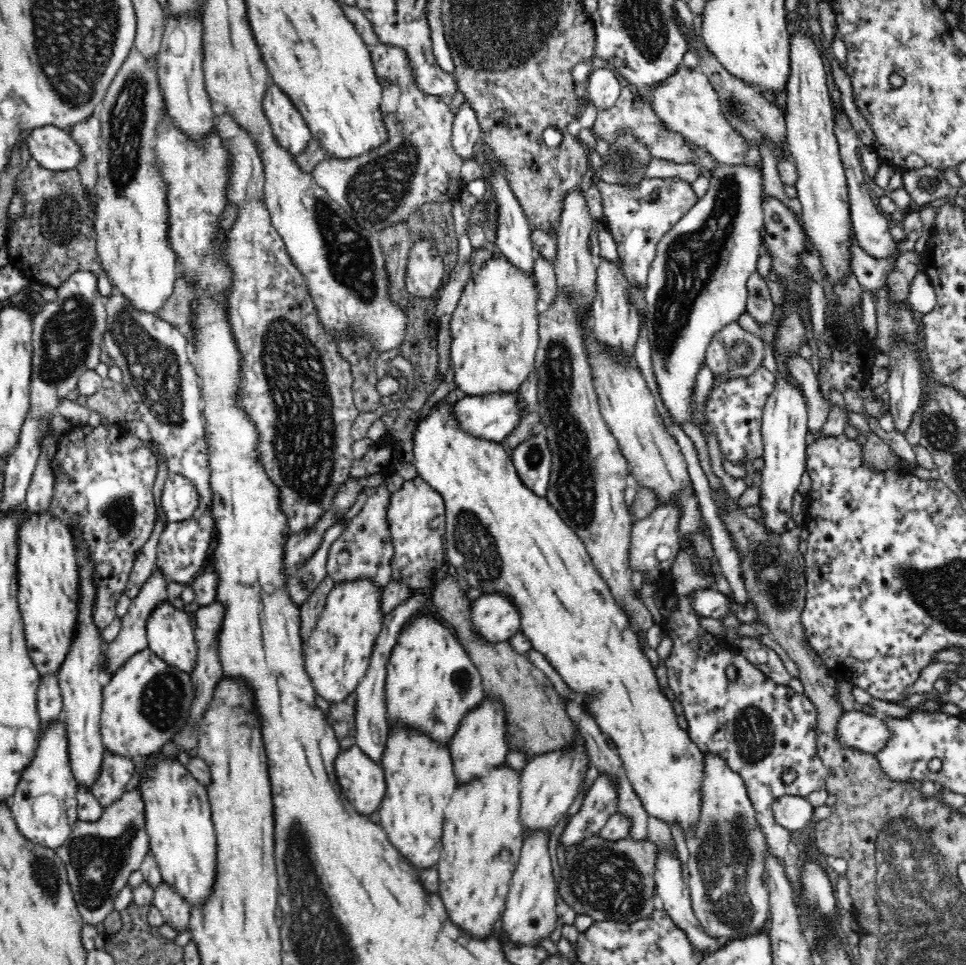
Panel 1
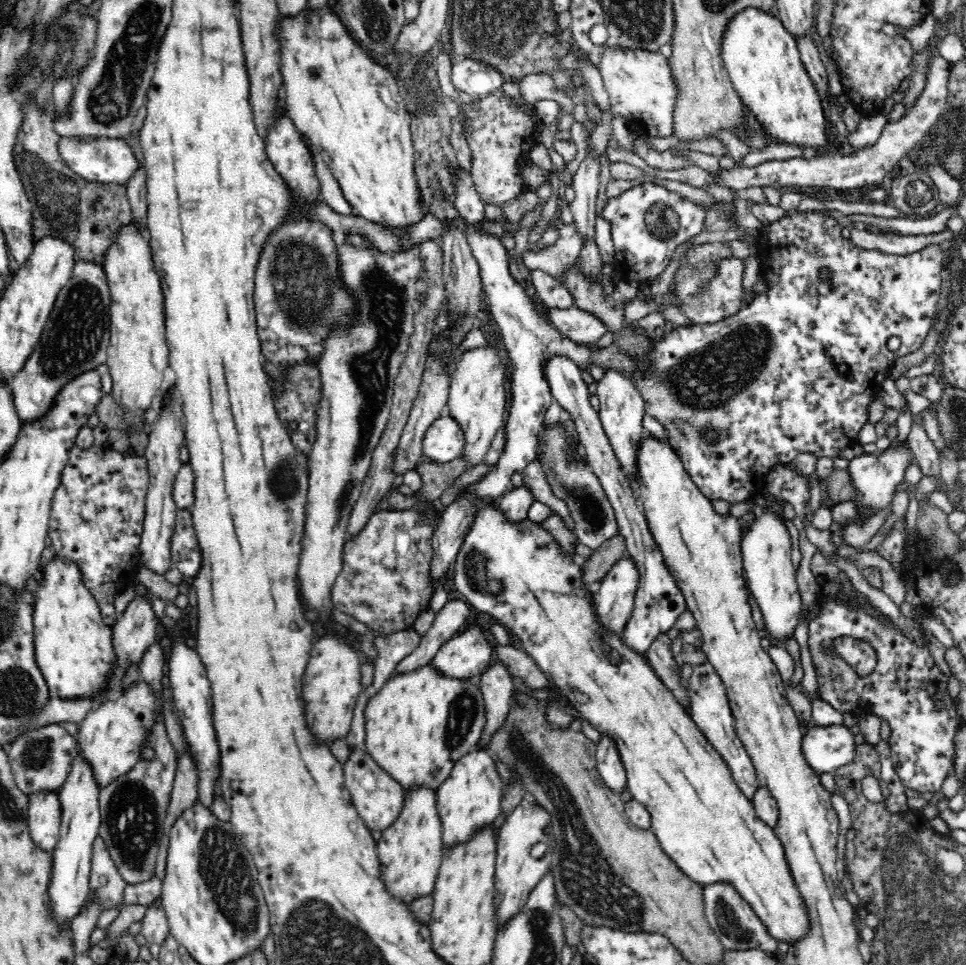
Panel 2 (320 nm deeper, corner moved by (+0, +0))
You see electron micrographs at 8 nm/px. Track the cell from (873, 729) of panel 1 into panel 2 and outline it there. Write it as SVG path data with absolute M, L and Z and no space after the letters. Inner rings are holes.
M849 725L813 726L803 735L803 753L808 764L819 773L832 772L854 760L856 740Z

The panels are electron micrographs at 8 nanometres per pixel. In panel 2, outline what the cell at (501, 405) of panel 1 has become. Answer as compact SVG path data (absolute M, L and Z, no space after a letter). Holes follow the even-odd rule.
M444 412L426 430L422 442L422 454L440 464L464 457L466 432L455 417Z

